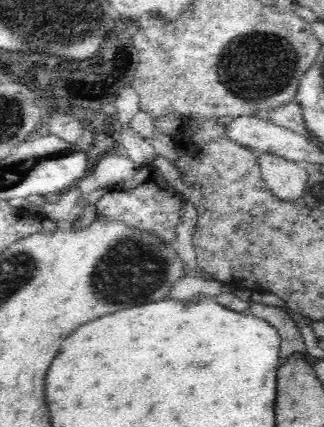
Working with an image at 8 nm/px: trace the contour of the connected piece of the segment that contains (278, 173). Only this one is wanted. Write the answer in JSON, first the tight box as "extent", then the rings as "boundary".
{"extent":[259,154,308,200],"boundary":[[[263,154],[259,160],[263,179],[275,195],[285,200],[302,196],[308,180],[305,168],[275,154]]]}

